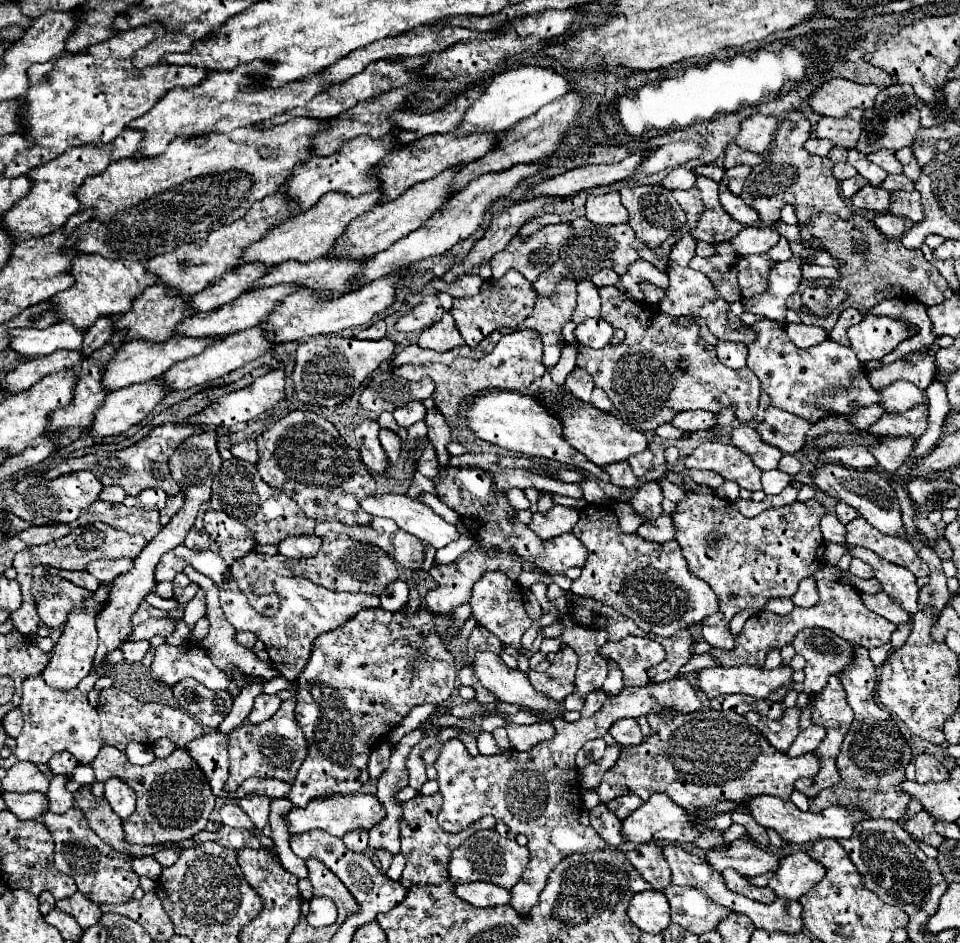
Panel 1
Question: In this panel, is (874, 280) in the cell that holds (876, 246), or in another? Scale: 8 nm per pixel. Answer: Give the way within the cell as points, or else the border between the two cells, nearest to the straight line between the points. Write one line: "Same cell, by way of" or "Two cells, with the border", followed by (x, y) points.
Same cell, by way of (881, 263)

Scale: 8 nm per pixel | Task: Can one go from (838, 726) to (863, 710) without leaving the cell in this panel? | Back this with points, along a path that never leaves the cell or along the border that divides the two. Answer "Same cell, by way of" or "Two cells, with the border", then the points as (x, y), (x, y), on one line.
Two cells, with the border (842, 746), (854, 720), (854, 712), (848, 705), (846, 698)

